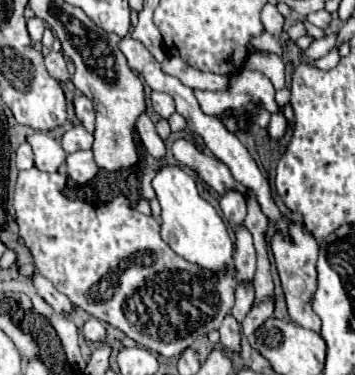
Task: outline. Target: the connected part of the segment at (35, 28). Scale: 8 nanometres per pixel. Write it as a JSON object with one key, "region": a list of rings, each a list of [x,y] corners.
{"region":[[[31,18],[31,20],[27,20],[27,30],[29,30],[31,40],[37,44],[37,42],[41,42],[41,36],[43,36],[43,30],[45,30],[45,22],[41,18]]]}

